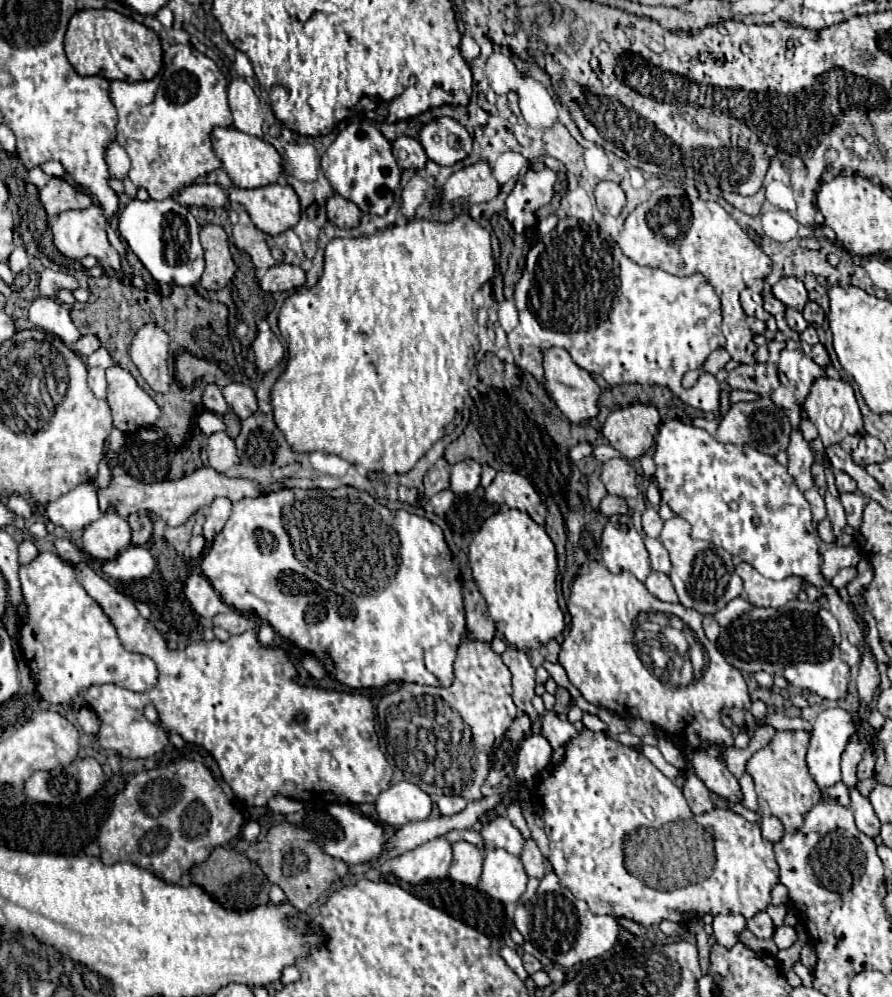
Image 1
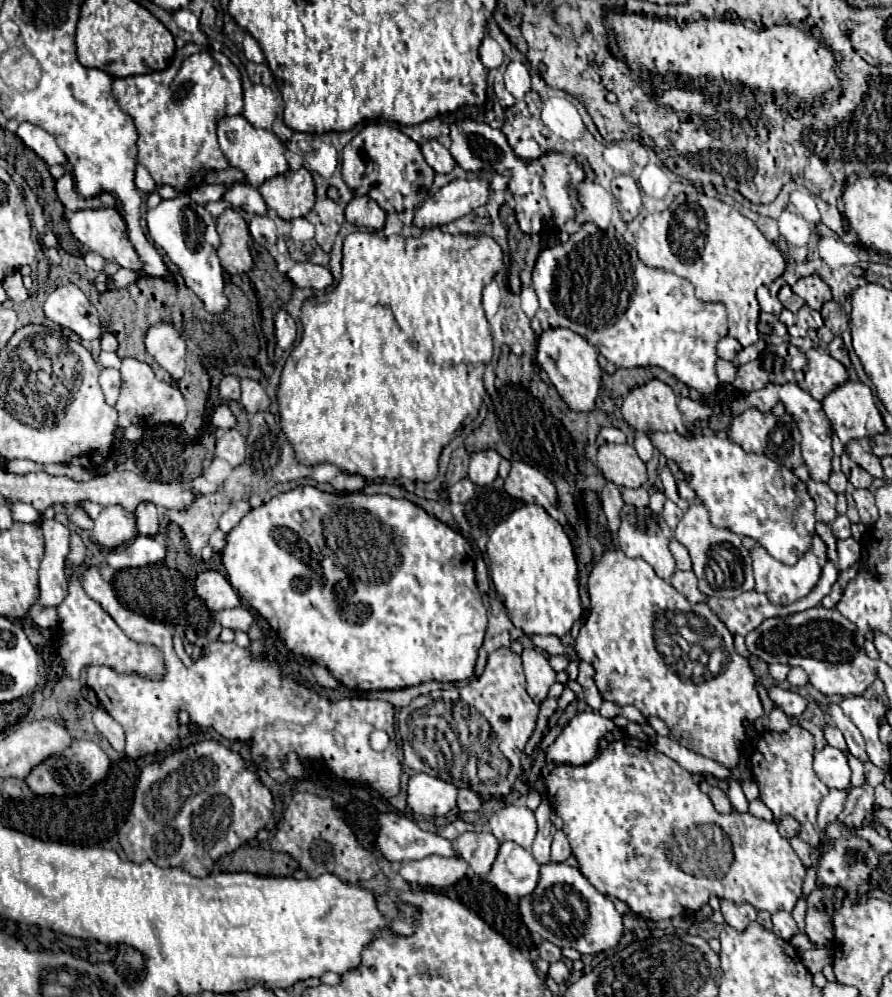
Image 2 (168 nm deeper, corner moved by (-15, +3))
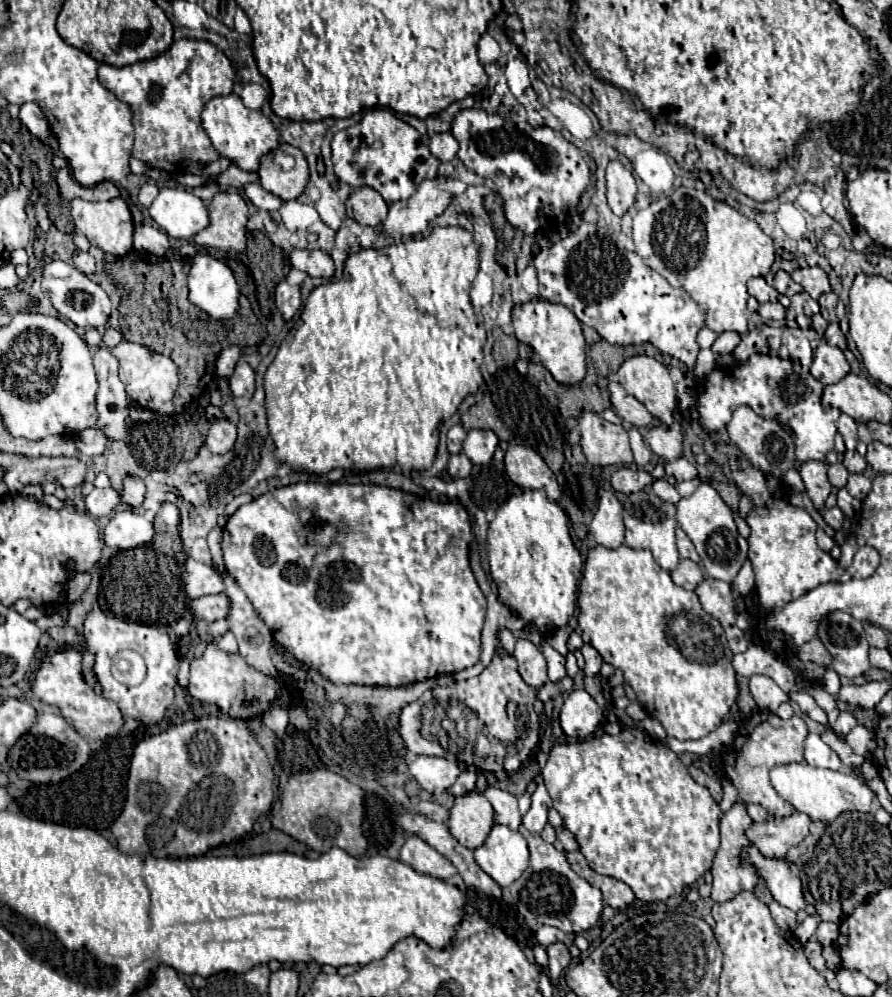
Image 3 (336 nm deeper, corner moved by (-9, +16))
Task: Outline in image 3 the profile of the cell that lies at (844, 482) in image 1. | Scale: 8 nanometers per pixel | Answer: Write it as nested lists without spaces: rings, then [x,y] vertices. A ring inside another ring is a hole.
[[[846,450],[846,454],[844,454],[844,466],[846,466],[846,470],[850,472],[850,474],[860,474],[860,472],[864,472],[864,468],[866,468],[866,458],[864,456],[860,456],[856,450]]]

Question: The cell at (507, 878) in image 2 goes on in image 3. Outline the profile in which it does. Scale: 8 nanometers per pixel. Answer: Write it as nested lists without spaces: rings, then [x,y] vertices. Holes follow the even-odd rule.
[[[494,824],[486,842],[474,850],[478,866],[502,888],[508,888],[528,868],[528,844],[522,832]]]

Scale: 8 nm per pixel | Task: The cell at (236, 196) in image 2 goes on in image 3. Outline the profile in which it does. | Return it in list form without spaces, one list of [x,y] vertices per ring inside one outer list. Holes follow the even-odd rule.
[[[258,182],[246,184],[246,186],[244,186],[244,194],[246,194],[248,200],[250,200],[256,208],[260,208],[260,210],[268,210],[268,212],[272,212],[272,210],[278,210],[280,204],[282,204],[282,200],[280,200],[278,196],[266,192]]]

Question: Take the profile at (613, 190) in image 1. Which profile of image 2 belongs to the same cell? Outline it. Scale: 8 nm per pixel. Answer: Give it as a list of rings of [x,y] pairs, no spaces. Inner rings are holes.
[[[618,175],[612,181],[612,193],[618,201],[620,217],[626,223],[632,221],[642,209],[642,197],[640,197],[640,189],[638,189],[636,181],[630,175]]]

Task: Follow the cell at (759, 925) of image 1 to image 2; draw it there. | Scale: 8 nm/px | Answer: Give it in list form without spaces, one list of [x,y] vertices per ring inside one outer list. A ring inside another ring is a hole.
[[[778,911],[776,915],[772,915],[772,923],[774,923],[772,931],[774,931],[776,935],[780,935],[782,939],[786,939],[786,941],[790,941],[790,939],[798,933],[796,921],[794,921],[792,915],[786,913],[786,911]]]

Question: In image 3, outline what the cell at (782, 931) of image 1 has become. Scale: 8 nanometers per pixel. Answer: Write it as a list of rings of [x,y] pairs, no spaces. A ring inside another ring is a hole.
[[[820,922],[816,928],[814,938],[822,944],[822,946],[832,946],[838,938],[838,924],[834,922]]]

